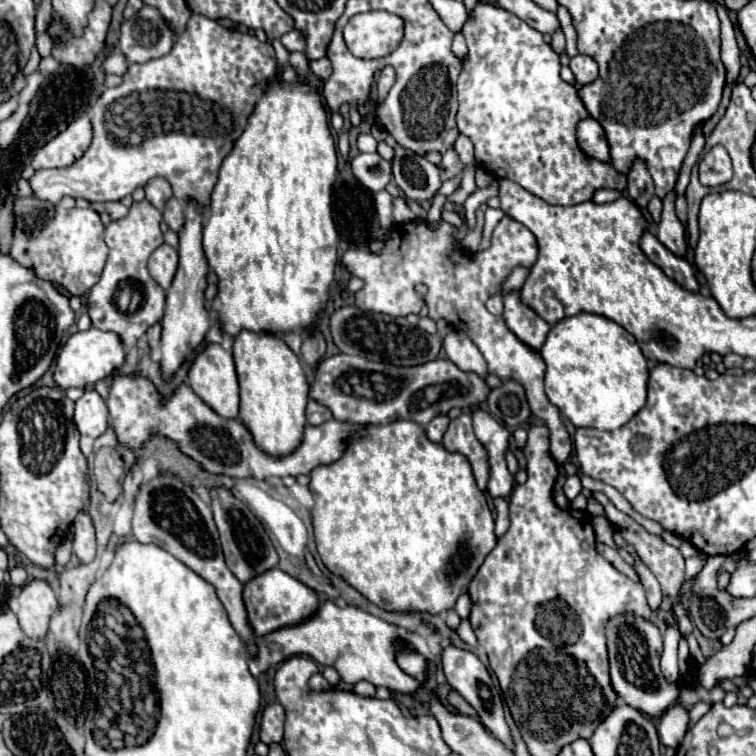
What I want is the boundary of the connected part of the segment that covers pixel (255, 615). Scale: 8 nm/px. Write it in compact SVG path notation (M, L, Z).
M274 567L250 579L244 585L244 605L254 635L266 635L268 631L276 631L276 627L284 627L284 623L296 623L296 619L304 619L304 615L312 615L312 611L316 611L320 601L310 587L290 577L288 573L280 571L278 567Z

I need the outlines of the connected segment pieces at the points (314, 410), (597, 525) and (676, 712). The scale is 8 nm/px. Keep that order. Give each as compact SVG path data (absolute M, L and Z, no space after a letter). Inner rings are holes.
M312 399L308 401L308 407L306 407L308 425L322 425L322 423L326 423L330 419L332 419L332 415L328 415L326 407L320 407L320 403L312 403Z
M595 516L592 519L592 526L595 532L596 542L604 543L611 547L616 547L613 540L613 529L610 527L609 522L600 516Z
M678 703L670 707L658 721L658 737L666 747L678 747L686 735L688 727L688 711Z

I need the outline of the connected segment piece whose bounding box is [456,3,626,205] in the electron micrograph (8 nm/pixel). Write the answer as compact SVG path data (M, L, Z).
M478 3L462 29L468 43L468 57L458 77L458 115L460 133L474 143L474 157L480 167L498 179L510 179L544 199L550 205L578 205L590 201L596 189L626 189L626 175L620 175L610 163L588 159L576 147L576 123L588 113L580 103L576 89L560 77L560 57L544 43L542 33L532 29L516 15L496 5Z

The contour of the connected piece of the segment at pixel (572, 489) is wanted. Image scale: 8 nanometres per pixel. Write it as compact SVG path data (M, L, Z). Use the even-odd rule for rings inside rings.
M568 475L566 481L564 481L564 493L570 501L576 499L576 495L580 495L582 491L582 485L580 485L580 477L578 475Z

